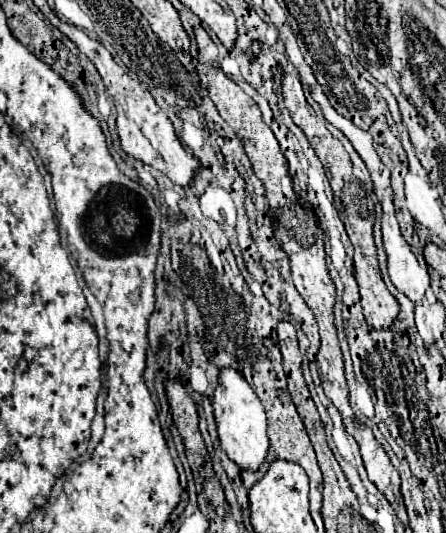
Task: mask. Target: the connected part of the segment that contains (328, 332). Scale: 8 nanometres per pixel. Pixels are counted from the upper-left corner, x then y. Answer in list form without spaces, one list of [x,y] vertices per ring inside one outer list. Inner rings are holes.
[[[200,25],[194,27],[194,35],[196,35],[198,51],[200,51],[198,67],[196,67],[200,83],[208,89],[210,99],[218,107],[224,121],[242,139],[246,155],[252,163],[252,169],[254,169],[256,177],[266,187],[266,197],[268,197],[270,213],[272,213],[272,221],[274,221],[274,235],[280,241],[286,255],[290,257],[292,279],[296,283],[296,289],[302,295],[302,299],[308,303],[308,307],[314,311],[318,327],[320,327],[322,345],[320,345],[320,351],[318,351],[318,371],[320,371],[320,379],[322,379],[322,389],[324,389],[326,397],[340,409],[346,431],[350,433],[350,417],[354,417],[354,413],[352,413],[350,403],[348,403],[348,385],[346,385],[346,377],[344,377],[344,359],[342,359],[342,351],[340,351],[340,343],[338,343],[336,327],[334,327],[336,287],[334,287],[334,281],[330,279],[328,269],[326,269],[324,233],[318,227],[314,211],[304,209],[304,205],[300,203],[300,197],[294,193],[292,177],[290,177],[290,171],[288,171],[288,161],[286,161],[284,153],[280,151],[278,139],[274,137],[272,129],[262,121],[262,113],[260,113],[258,105],[232,79],[228,79],[222,73],[220,63],[218,63],[218,49],[216,49],[214,41],[210,39],[210,35],[204,31],[204,27],[200,27]]]

